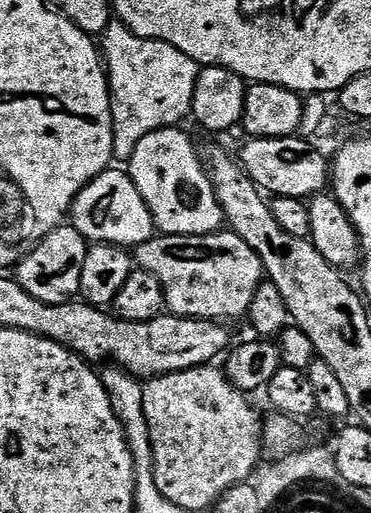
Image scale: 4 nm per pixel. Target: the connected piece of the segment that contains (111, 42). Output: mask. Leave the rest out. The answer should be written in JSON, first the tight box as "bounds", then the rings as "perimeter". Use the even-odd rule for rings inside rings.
{"bounds":[100,23,200,163],"perimeter":[[[112,23],[101,34],[100,52],[110,82],[114,161],[126,163],[144,135],[157,129],[181,126],[182,120],[191,116],[200,66],[188,59],[184,51],[163,41],[138,37],[121,23]]]}

